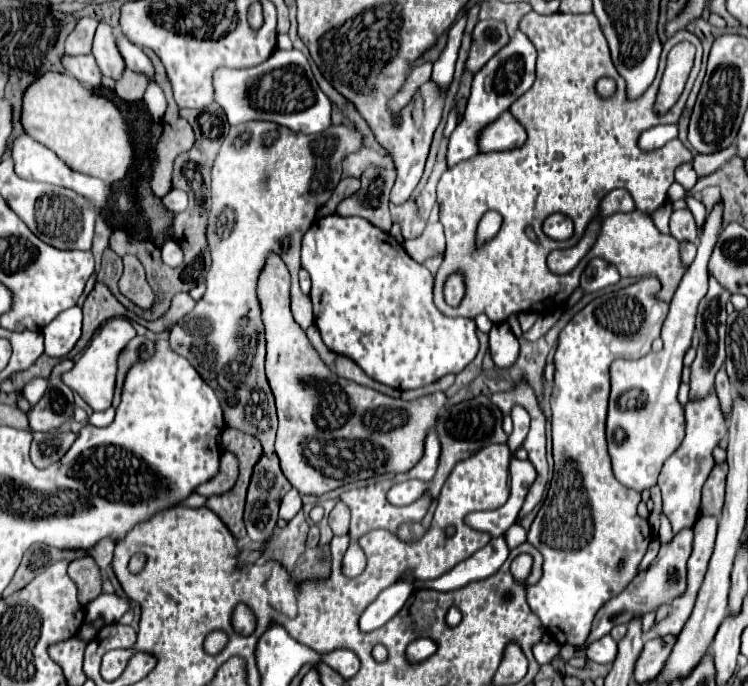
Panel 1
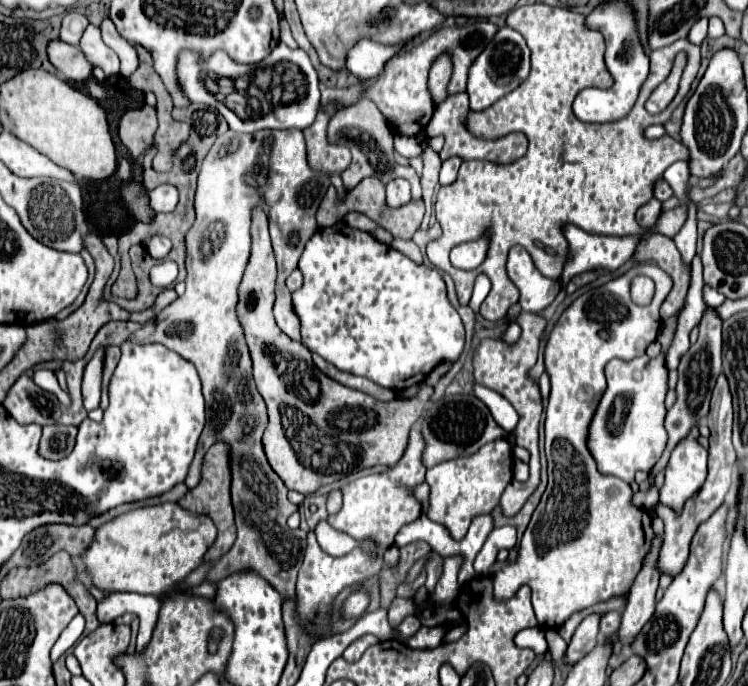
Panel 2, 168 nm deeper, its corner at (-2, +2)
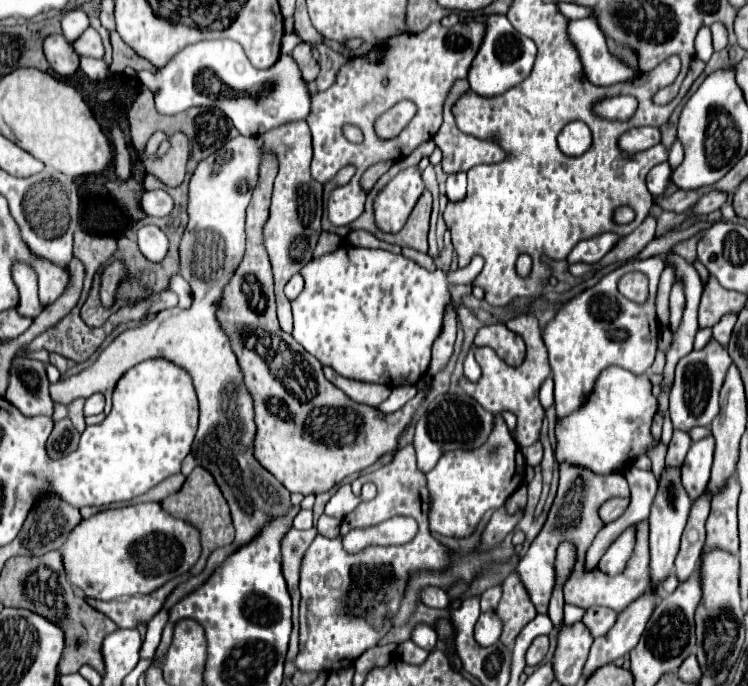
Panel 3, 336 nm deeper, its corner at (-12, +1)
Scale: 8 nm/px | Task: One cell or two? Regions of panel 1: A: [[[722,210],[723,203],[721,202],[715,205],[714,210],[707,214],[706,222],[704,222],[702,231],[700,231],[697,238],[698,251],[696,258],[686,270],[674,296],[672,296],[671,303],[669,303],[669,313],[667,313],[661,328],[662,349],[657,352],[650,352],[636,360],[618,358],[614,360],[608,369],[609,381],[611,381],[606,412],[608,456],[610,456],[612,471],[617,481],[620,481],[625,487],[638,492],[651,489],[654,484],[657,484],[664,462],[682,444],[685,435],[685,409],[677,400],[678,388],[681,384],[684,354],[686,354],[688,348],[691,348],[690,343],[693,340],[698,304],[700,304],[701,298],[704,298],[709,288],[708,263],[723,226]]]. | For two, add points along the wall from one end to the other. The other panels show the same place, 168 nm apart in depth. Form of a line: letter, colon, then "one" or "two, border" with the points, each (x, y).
A: one

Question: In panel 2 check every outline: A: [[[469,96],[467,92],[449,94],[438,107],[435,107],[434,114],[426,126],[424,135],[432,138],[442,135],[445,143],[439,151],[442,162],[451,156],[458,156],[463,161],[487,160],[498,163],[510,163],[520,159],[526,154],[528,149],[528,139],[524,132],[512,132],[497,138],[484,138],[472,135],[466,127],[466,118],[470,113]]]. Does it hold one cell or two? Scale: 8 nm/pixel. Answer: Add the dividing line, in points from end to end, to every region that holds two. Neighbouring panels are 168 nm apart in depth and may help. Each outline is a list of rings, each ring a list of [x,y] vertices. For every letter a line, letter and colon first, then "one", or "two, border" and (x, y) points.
A: one

